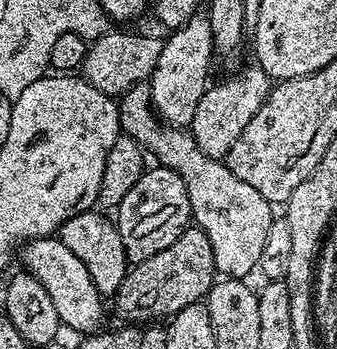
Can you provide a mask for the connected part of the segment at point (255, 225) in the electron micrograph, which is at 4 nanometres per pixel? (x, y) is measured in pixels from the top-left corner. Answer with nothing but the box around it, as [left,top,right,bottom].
[118,82,276,279]

